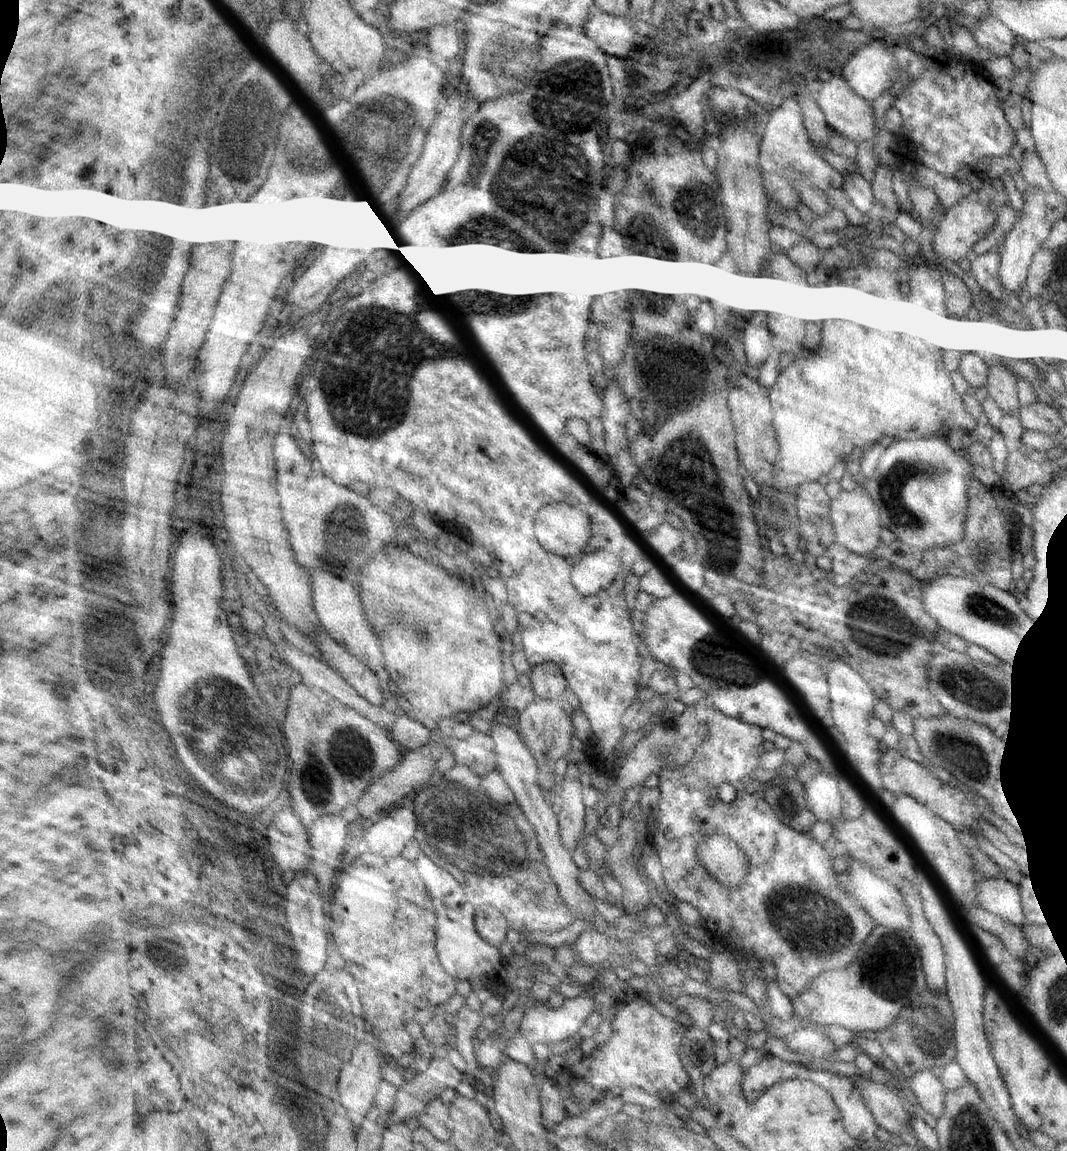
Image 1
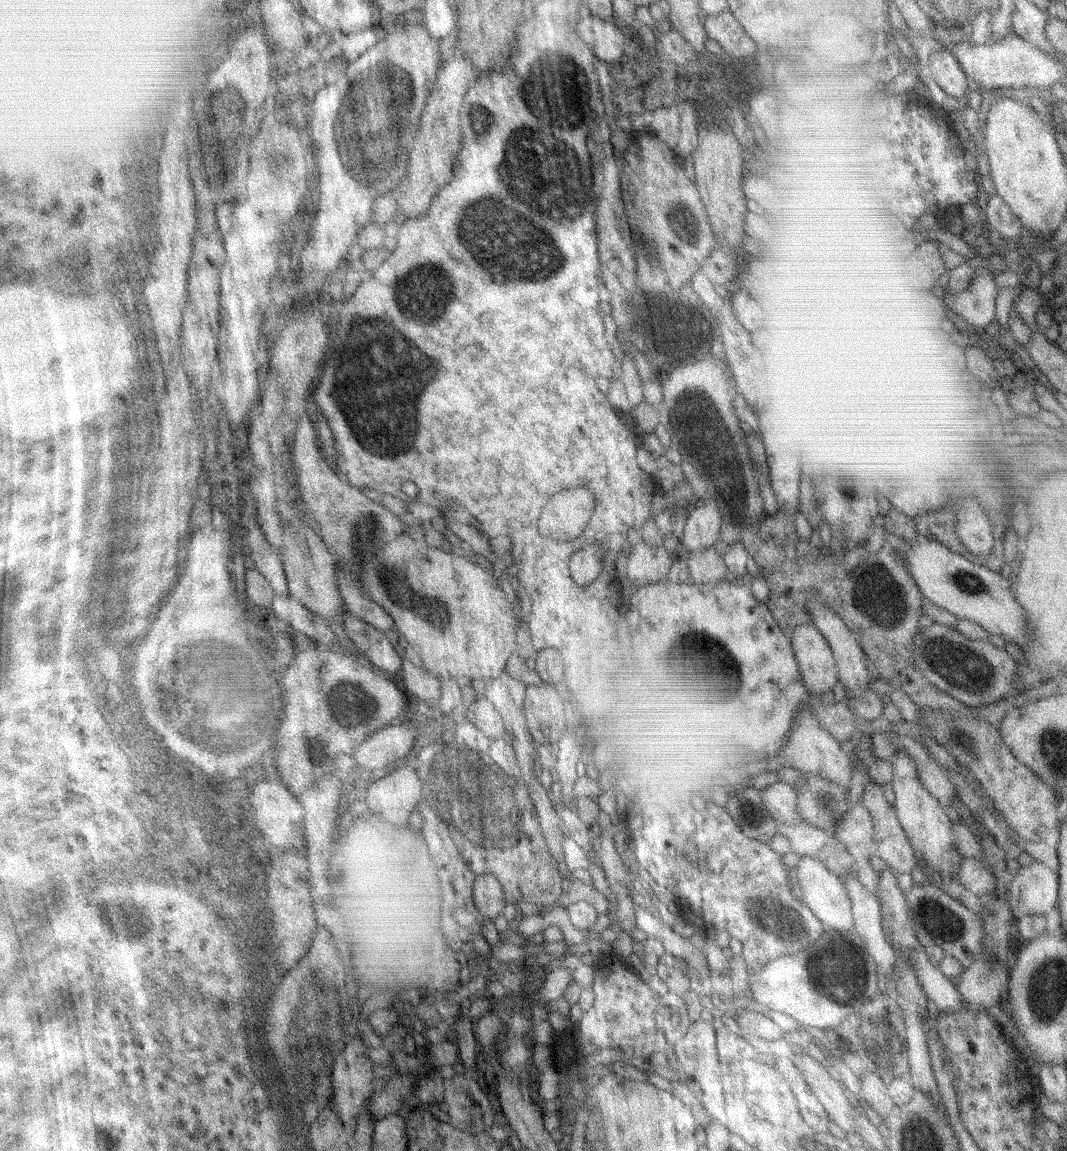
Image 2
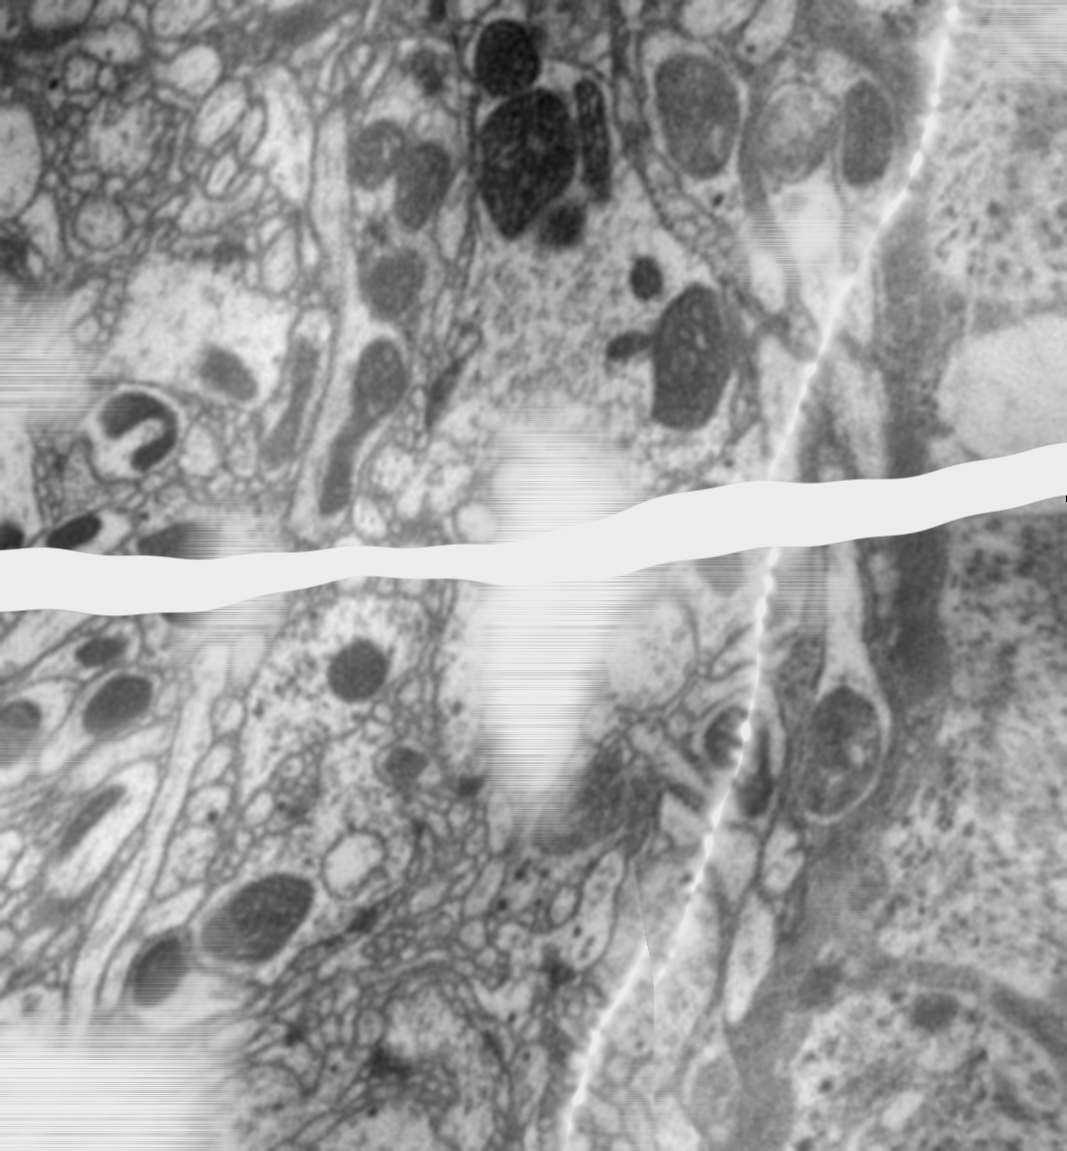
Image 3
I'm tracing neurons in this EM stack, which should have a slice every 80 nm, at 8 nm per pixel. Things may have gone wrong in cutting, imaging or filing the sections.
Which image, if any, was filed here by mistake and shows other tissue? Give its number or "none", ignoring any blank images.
none

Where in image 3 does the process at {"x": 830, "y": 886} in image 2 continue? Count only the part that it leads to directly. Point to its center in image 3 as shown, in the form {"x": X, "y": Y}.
{"x": 157, "y": 918}

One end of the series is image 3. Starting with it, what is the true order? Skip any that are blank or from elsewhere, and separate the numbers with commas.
3, 1, 2

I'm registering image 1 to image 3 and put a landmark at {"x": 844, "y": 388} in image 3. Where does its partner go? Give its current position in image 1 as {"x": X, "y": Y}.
{"x": 193, "y": 393}

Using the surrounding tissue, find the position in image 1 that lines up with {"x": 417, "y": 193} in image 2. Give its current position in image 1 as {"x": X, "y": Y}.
{"x": 400, "y": 208}

